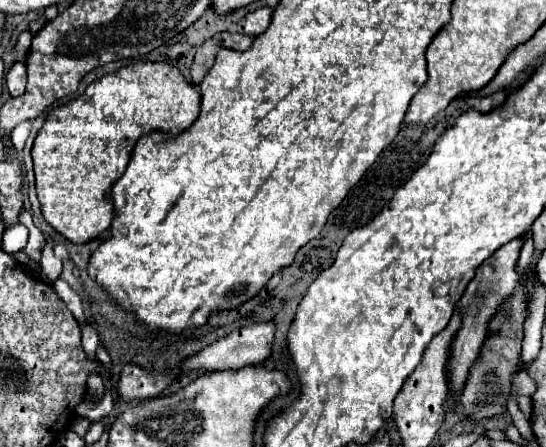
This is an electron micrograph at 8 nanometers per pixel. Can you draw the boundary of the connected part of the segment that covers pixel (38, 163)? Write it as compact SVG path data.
M136 62L120 68L92 82L78 100L54 108L32 146L44 220L74 244L98 238L116 216L110 188L124 174L138 138L156 130L176 136L190 128L198 112L198 90L166 62Z

